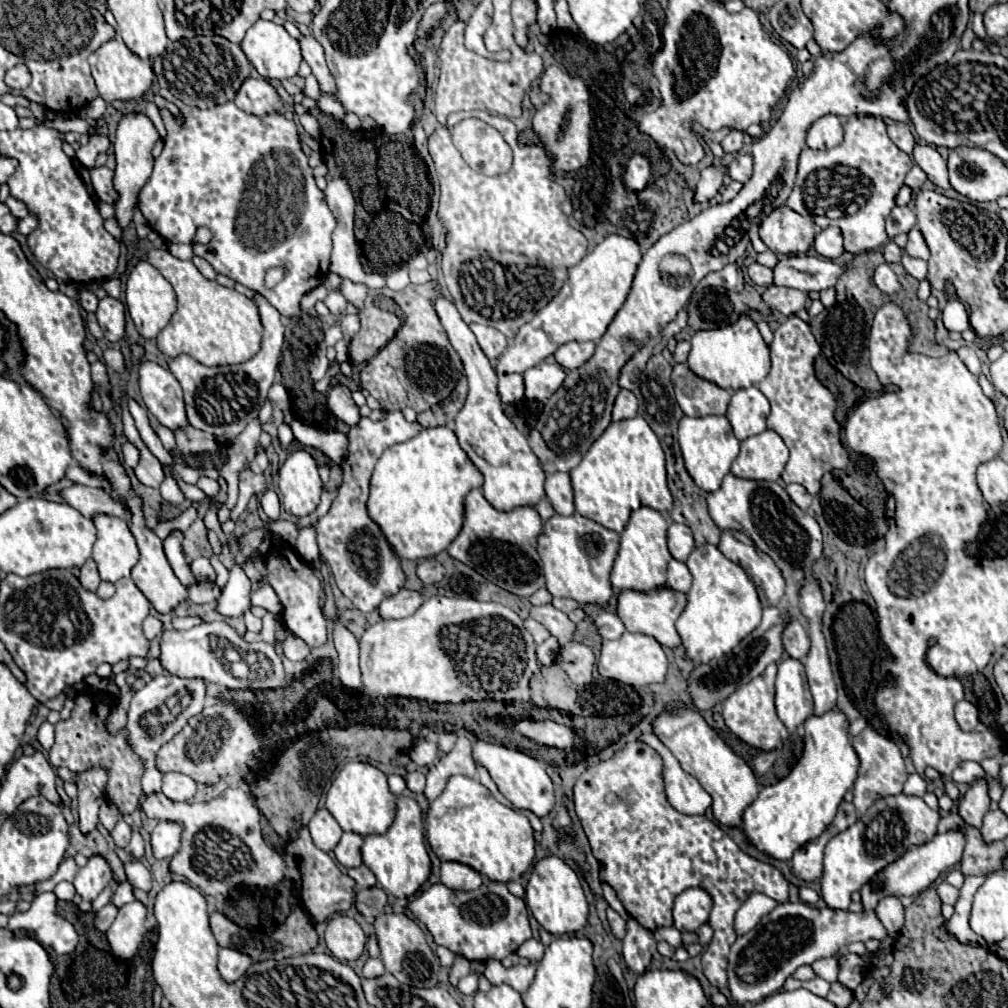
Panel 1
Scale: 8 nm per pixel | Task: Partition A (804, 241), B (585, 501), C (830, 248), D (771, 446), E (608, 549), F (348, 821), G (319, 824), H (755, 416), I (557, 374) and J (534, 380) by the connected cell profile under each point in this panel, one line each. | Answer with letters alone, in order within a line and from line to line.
A
B
C
D
E
F
G
H
I J

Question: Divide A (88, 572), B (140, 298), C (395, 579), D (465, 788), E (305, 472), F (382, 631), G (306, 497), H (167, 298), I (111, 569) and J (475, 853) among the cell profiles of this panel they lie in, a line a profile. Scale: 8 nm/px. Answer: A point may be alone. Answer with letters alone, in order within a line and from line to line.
A
B H
C
D J
E G
F
I

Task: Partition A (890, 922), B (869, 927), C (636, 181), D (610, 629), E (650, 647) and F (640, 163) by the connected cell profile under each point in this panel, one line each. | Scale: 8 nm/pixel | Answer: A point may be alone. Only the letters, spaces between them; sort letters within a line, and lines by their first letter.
A
B
C F
D
E

